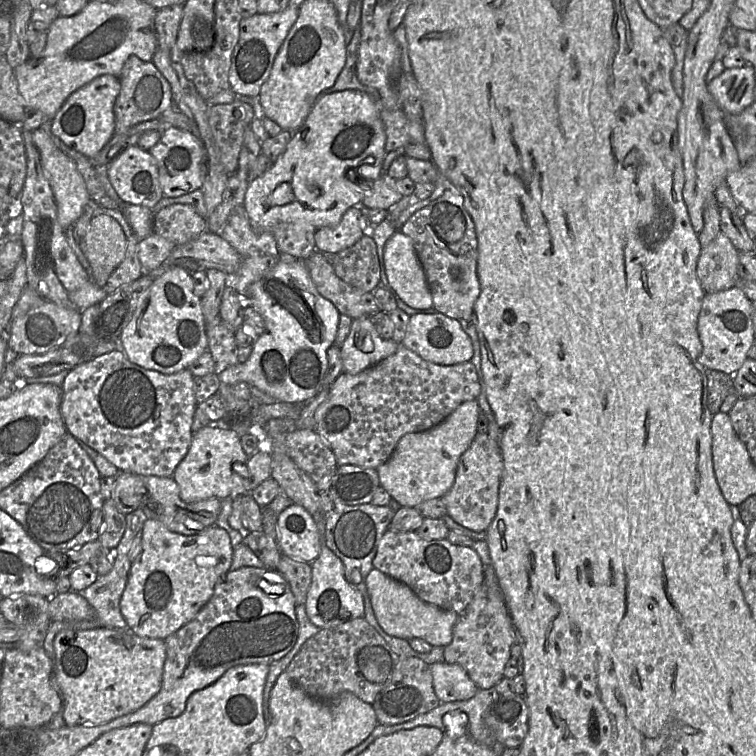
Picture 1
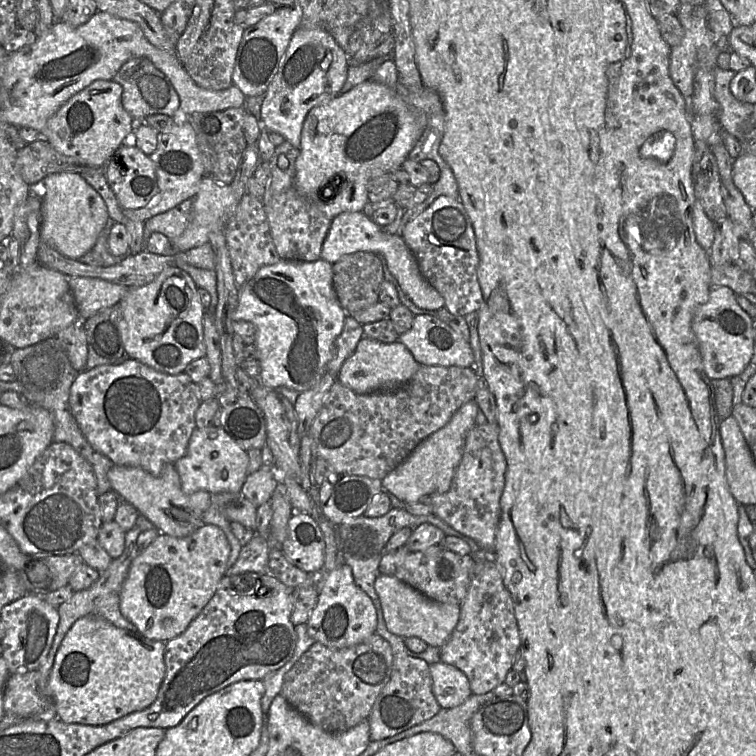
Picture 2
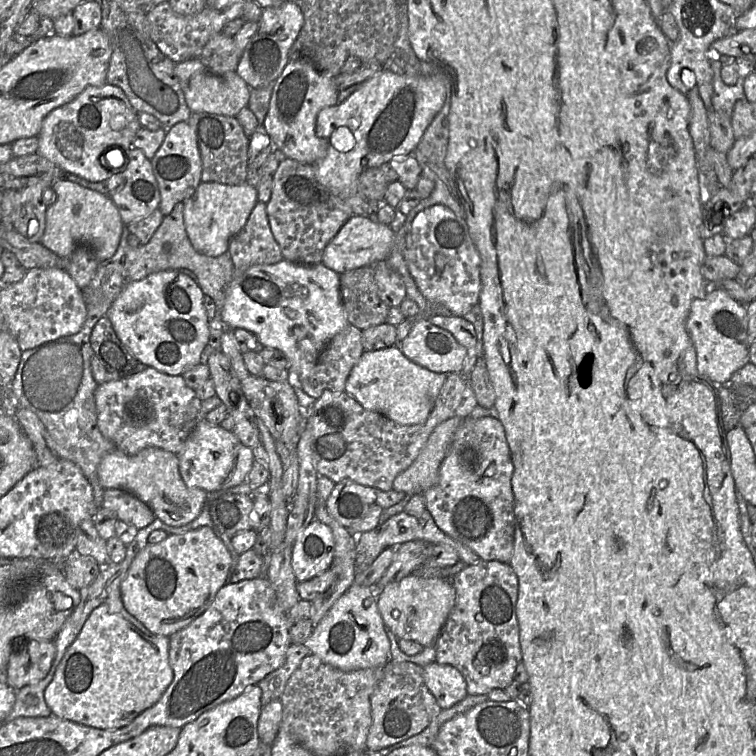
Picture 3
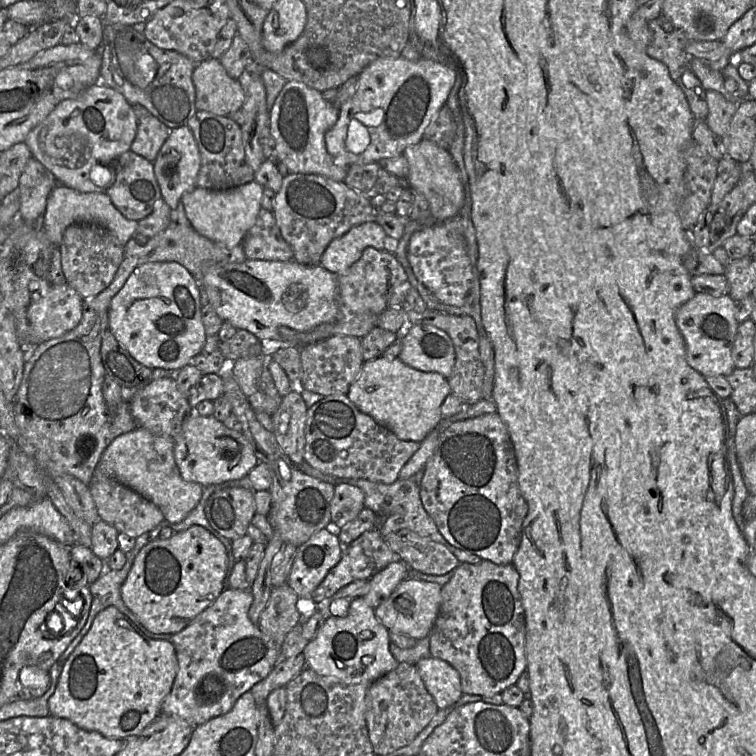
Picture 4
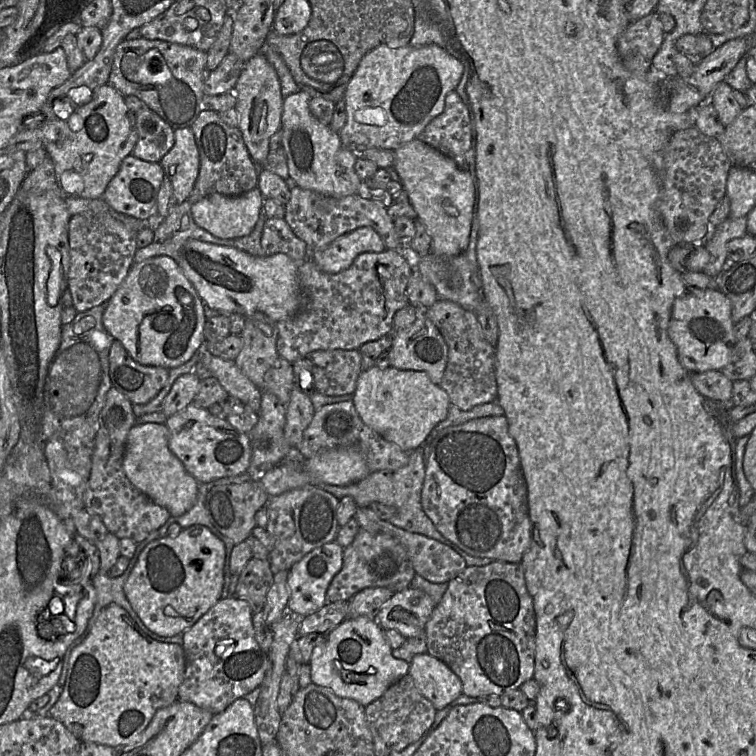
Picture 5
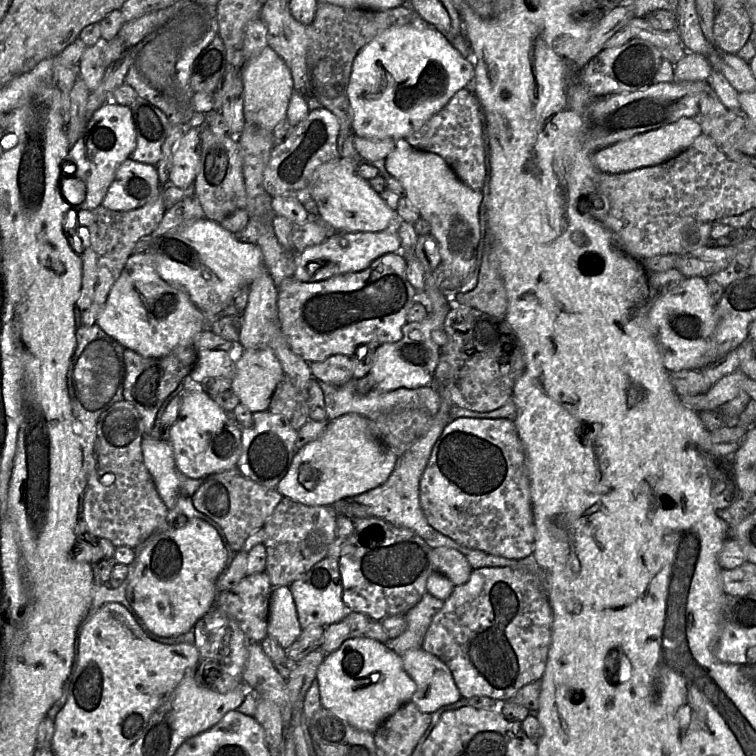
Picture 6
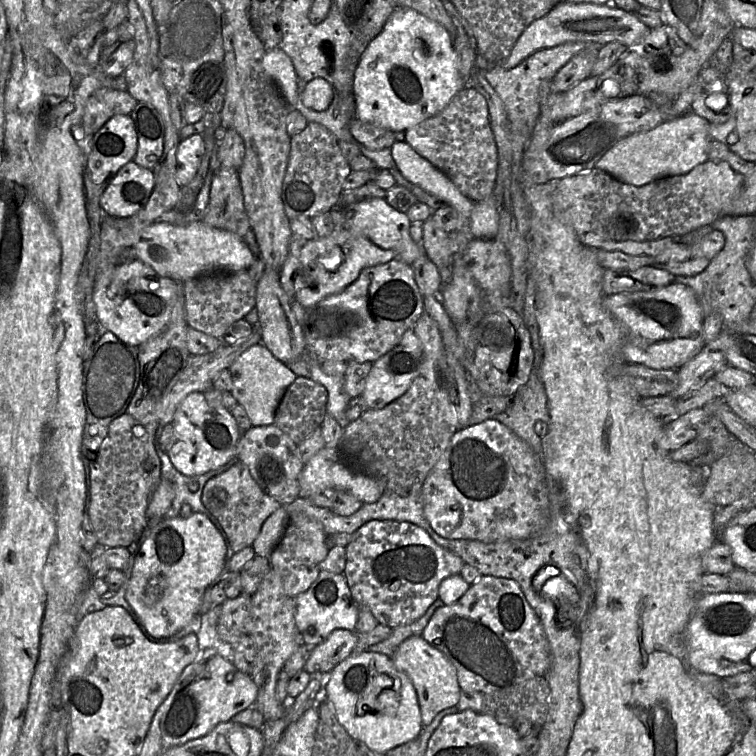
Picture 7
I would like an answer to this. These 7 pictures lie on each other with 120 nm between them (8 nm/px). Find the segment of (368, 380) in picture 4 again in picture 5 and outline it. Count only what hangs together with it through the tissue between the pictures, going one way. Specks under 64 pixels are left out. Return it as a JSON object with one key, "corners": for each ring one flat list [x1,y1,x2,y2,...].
{"corners":[[376,365,359,375,352,401,367,426,406,451,423,447,431,431,446,418,450,407,447,393,440,384,433,383,426,372]]}

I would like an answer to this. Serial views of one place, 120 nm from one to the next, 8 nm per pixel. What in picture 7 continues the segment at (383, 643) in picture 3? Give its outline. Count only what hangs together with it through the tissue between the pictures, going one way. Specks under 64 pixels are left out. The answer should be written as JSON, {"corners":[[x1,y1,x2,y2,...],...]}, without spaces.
{"corners":[[370,651,352,653,330,671,324,688,326,699,335,707,339,723,356,742,363,742,373,751,385,755,389,750,417,739,423,730,415,687,408,676,395,667,389,656]]}

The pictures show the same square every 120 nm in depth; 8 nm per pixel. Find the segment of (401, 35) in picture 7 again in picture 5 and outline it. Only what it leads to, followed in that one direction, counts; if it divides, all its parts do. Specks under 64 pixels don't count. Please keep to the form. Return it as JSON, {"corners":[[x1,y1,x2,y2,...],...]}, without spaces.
{"corners":[[435,44,423,47,392,48,380,45,368,52,360,61,345,91,344,100,347,121,339,132,342,145,358,155,368,148,395,151,423,132,429,123,439,116,447,95,455,91,464,72,463,59,454,49,444,49]]}

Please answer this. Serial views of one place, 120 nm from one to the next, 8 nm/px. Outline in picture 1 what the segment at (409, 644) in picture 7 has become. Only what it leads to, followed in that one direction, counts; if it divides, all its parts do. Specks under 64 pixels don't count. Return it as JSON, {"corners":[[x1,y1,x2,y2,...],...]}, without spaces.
{"corners":[[436,662,430,666,434,692,441,703,469,700,478,692,479,688,460,664]]}

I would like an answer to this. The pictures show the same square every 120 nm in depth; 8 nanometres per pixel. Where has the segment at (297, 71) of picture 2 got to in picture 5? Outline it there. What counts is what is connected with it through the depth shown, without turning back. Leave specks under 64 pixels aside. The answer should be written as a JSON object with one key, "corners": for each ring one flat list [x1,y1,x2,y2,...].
{"corners":[[302,89,284,98,280,129,290,177,301,188,331,197,365,193,365,182,355,172,359,155,344,147,339,134,311,114,309,103,312,98]]}

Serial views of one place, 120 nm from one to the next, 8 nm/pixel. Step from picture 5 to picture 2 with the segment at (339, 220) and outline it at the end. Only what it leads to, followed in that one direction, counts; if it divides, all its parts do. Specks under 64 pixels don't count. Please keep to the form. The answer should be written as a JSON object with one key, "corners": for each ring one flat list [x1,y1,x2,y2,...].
{"corners":[[288,141,275,147,269,160,271,184,262,198,272,239,281,260,313,262,321,258,323,242,329,231,329,219,312,201,301,195,294,184,295,163,299,149]]}

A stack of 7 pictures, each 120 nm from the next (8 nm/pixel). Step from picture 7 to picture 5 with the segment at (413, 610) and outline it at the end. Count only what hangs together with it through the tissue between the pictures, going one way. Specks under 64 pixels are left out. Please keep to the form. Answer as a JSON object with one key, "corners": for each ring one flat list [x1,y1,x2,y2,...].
{"corners":[[360,529,354,541,343,550,341,570,332,579,327,592,328,603,349,601,366,588,384,587,393,592,410,587,415,570,403,545,391,535]]}

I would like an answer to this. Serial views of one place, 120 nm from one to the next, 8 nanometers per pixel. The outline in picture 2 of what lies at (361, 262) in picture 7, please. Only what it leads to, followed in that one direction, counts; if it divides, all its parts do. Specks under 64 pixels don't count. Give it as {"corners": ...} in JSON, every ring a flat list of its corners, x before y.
{"corners":[[347,212,335,216,323,242,321,258,330,264,336,263,341,257,359,251,382,255,389,271,396,278,401,289,421,309,439,310,445,307,442,295,425,279,418,262,404,238,399,233,389,234,362,212]]}

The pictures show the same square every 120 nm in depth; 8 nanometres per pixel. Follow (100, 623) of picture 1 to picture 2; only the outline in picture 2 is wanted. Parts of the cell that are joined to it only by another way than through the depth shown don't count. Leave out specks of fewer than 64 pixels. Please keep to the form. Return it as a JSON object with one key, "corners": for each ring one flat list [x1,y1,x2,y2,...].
{"corners":[[139,514,139,516,135,521,134,526,128,532,126,532,125,549,122,555,118,558,112,559,110,565,104,571,100,572,98,580,90,588,82,591,75,591,72,597,68,601,62,603,58,607,60,620,52,647,49,651,45,663,41,665,39,669,37,669,38,671,40,671,39,692,45,695,45,697,48,700,49,706,50,706,50,698,49,698,48,678,50,676,50,673,54,665,56,653,66,633,70,630,70,628,77,620,85,616,92,615,105,619,119,628,136,629,136,627,131,622,129,622,121,613,120,593,123,583,126,579,128,570,133,560,139,554,139,550,137,547,137,538,141,532,152,528,155,528,154,524,147,517]]}

